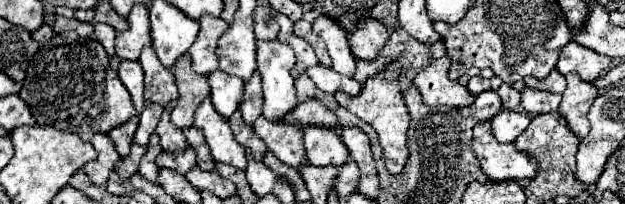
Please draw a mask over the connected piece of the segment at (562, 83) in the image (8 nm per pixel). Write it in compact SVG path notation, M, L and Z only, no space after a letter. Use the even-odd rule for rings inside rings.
M553 69L553 73L547 77L547 79L541 79L537 81L535 77L527 77L525 79L525 85L527 87L533 87L533 89L539 89L539 91L549 91L549 93L563 93L565 87L567 87L567 81L561 73L557 73Z

